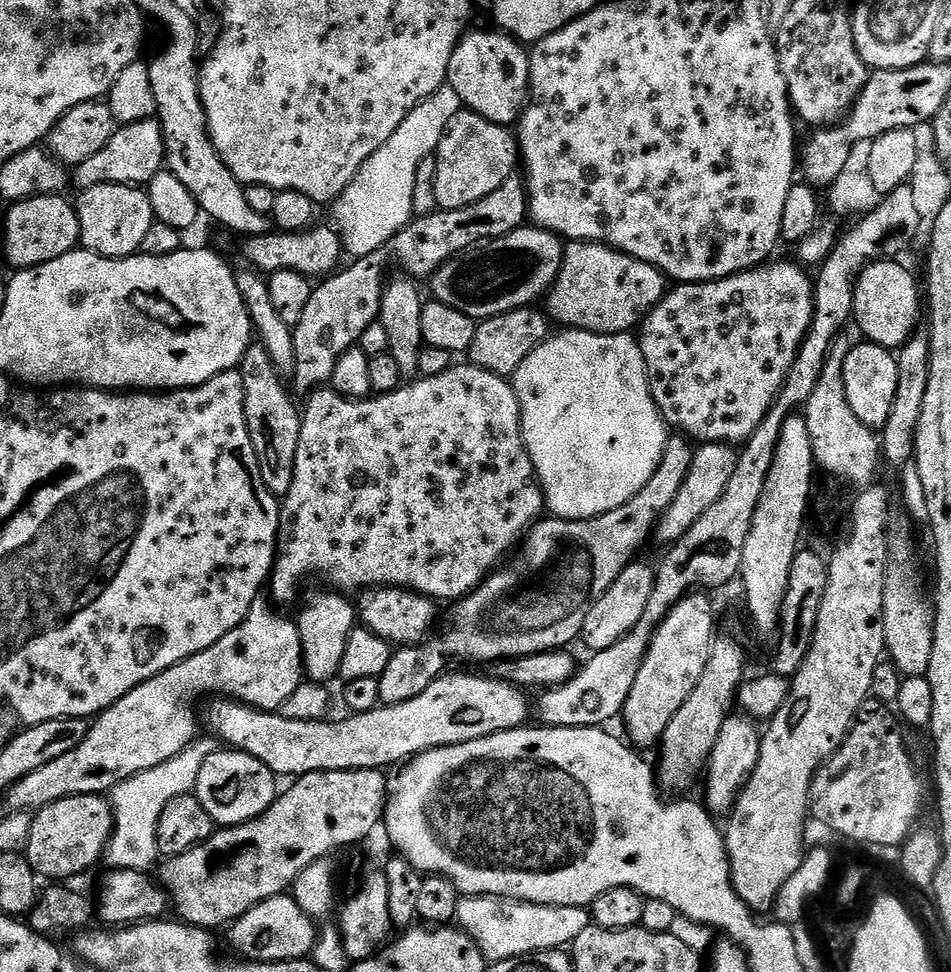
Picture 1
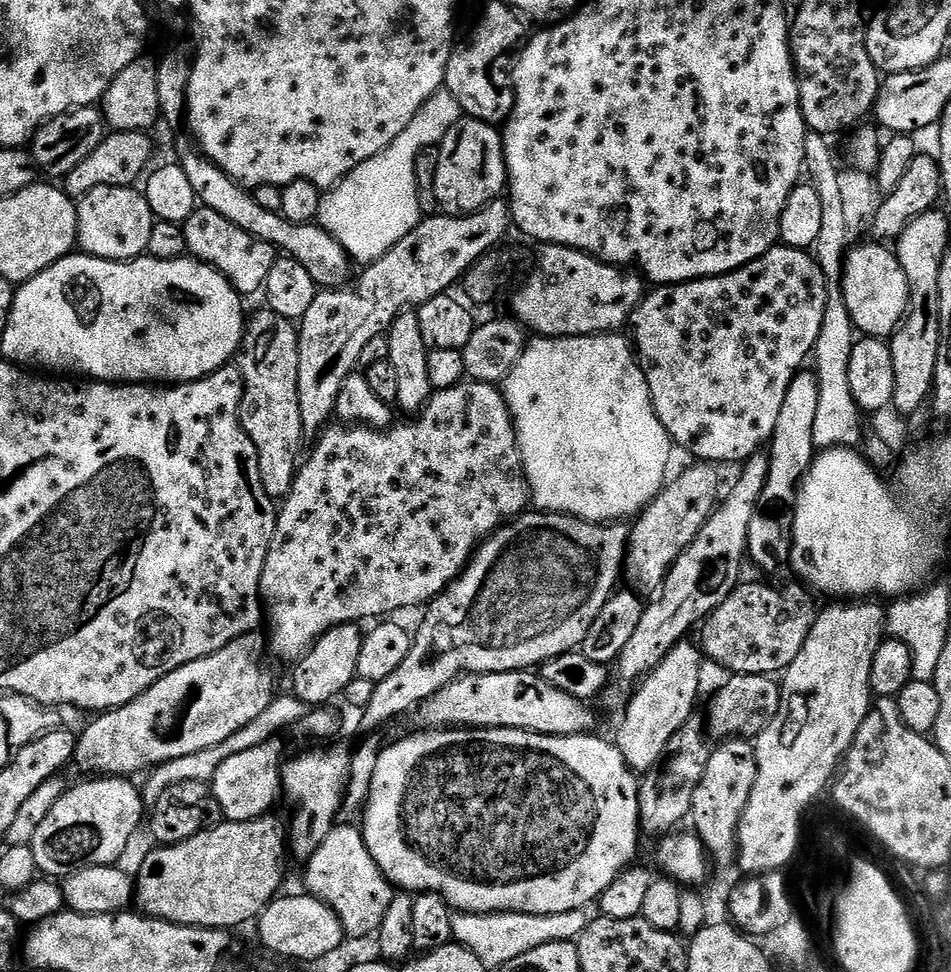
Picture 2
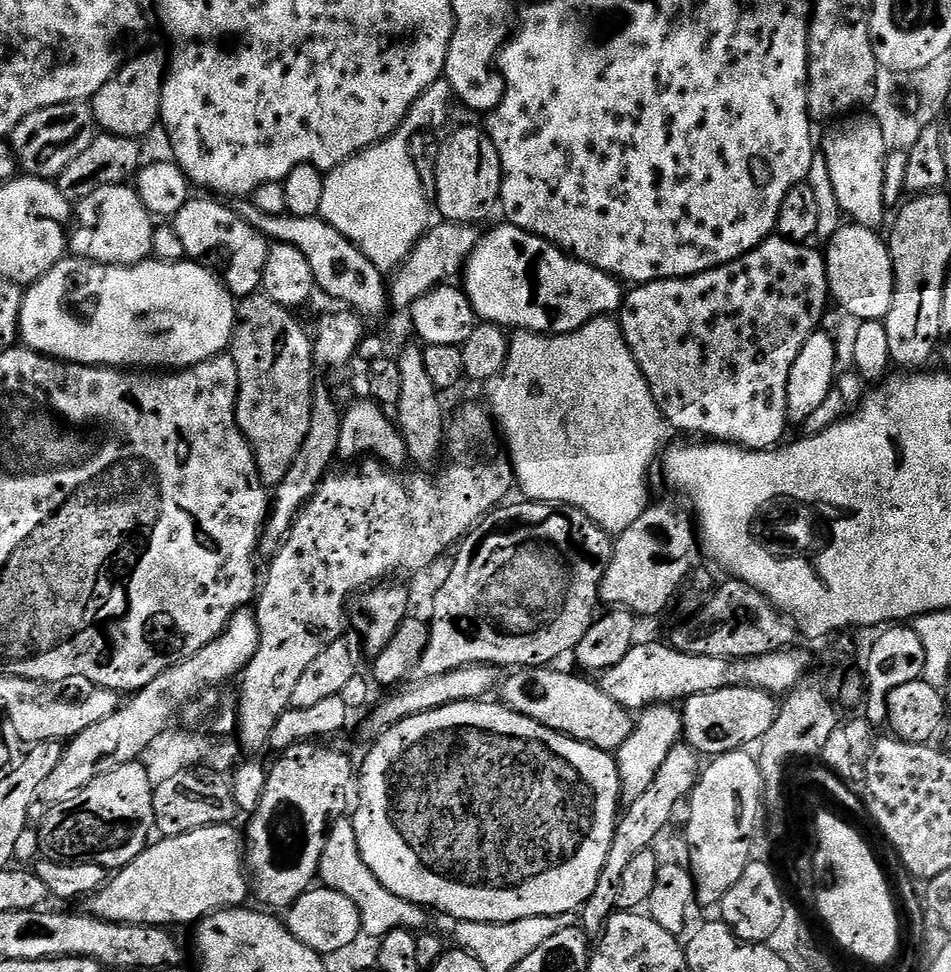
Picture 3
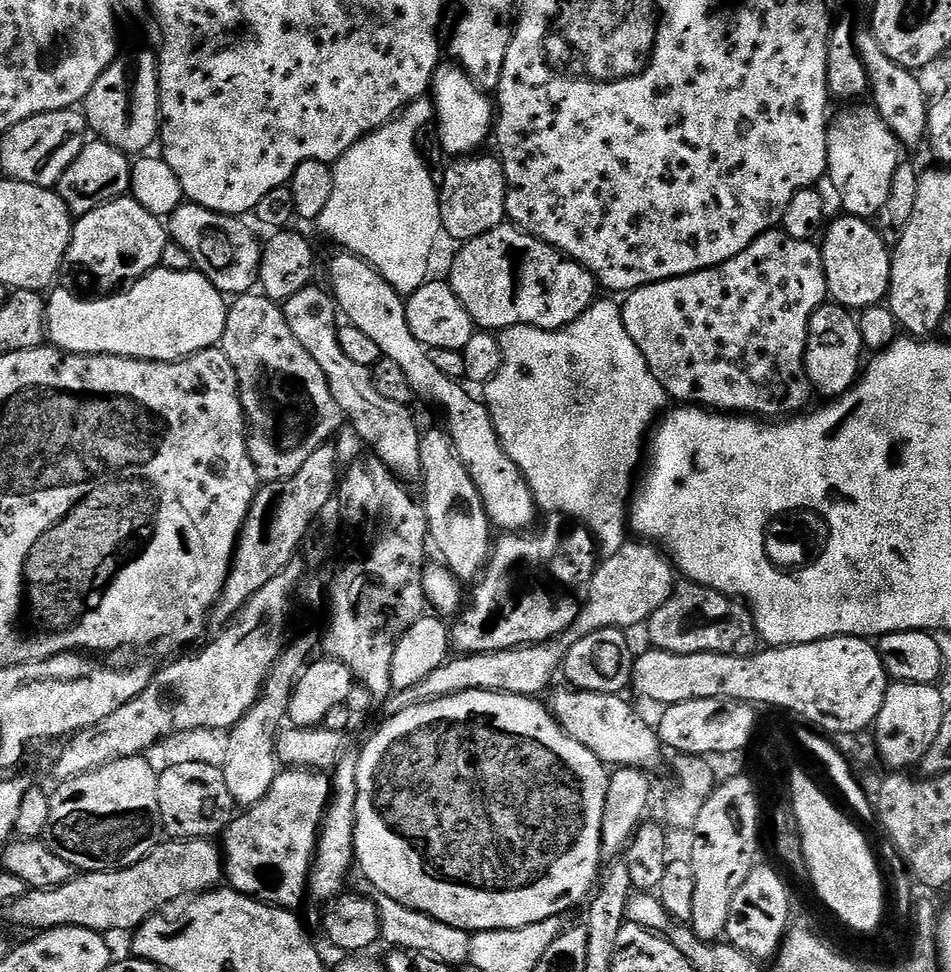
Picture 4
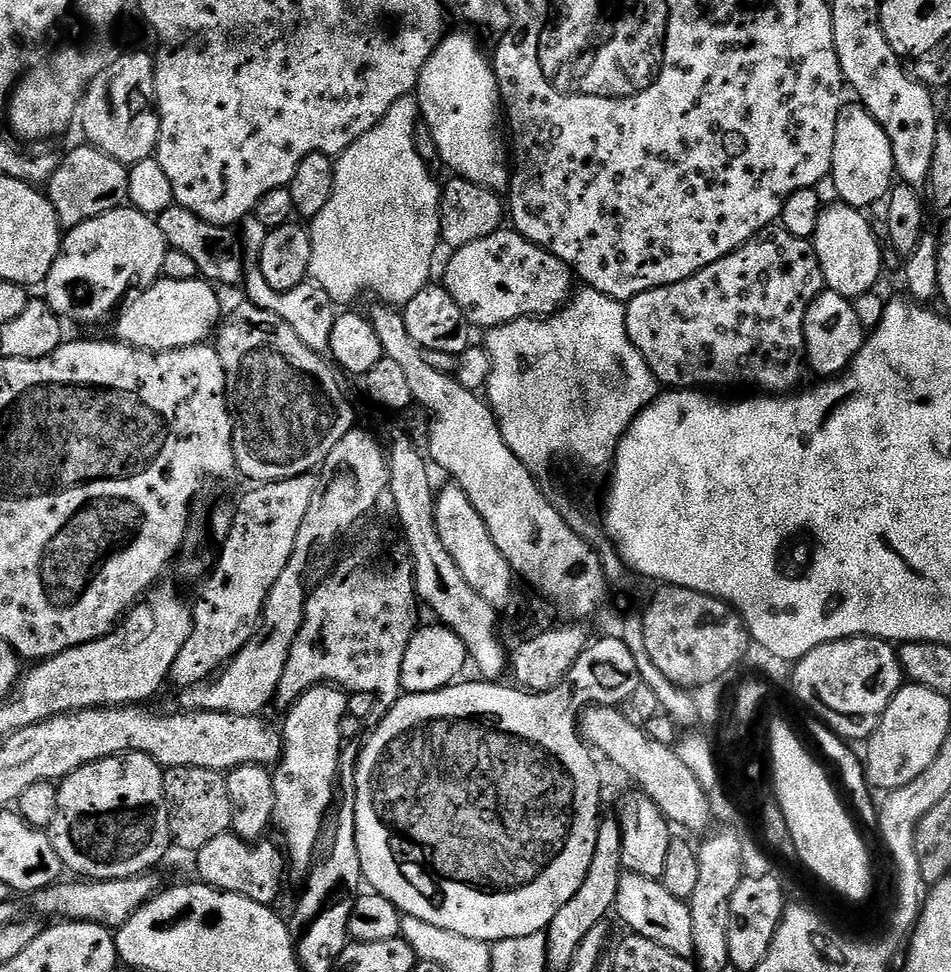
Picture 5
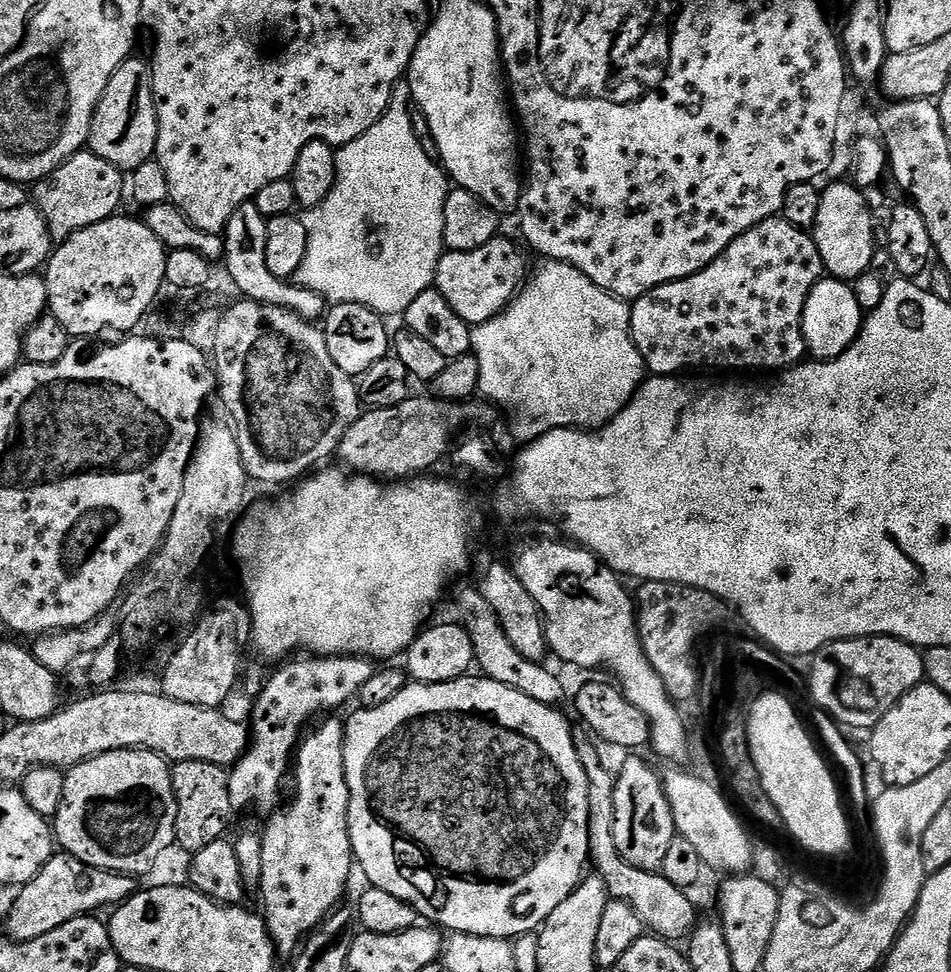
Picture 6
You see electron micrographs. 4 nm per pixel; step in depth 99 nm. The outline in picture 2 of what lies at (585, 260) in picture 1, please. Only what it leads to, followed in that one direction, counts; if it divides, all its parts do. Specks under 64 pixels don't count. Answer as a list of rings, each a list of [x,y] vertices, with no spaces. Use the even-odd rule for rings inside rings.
[[[545,244],[539,250],[541,252],[536,256],[532,273],[512,296],[511,315],[519,320],[525,329],[541,337],[594,336],[615,333],[623,324],[625,327],[631,321],[634,310],[646,295],[646,281],[639,271],[621,270],[617,265],[607,264],[605,260],[600,260],[588,252],[567,248],[561,244]]]

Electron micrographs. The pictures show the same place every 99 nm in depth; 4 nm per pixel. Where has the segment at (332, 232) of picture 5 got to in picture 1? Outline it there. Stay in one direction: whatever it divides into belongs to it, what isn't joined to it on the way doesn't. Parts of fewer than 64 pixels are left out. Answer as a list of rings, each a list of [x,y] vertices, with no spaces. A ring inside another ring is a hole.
[[[447,82],[430,98],[426,98],[410,114],[406,114],[406,122],[390,134],[388,141],[358,170],[358,174],[346,186],[339,200],[335,201],[336,221],[334,227],[340,234],[340,243],[349,257],[359,258],[379,253],[380,247],[391,245],[395,236],[414,217],[414,178],[418,174],[418,166],[427,156],[433,155],[446,134],[446,126],[450,126],[450,118],[457,116],[462,110],[458,94]]]

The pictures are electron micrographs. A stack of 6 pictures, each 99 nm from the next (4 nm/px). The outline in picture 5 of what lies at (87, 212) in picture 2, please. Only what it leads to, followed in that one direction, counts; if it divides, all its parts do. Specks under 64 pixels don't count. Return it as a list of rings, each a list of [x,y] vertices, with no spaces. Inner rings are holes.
[[[125,206],[110,210],[106,214],[98,214],[98,218],[82,222],[82,226],[67,229],[60,245],[60,256],[54,266],[50,266],[50,274],[44,279],[43,299],[47,300],[50,307],[65,321],[77,320],[80,324],[96,324],[108,315],[111,317],[125,303],[129,295],[127,292],[135,284],[137,289],[143,290],[161,279],[162,262],[166,259],[168,250],[168,240],[162,234],[159,223],[145,212]]]

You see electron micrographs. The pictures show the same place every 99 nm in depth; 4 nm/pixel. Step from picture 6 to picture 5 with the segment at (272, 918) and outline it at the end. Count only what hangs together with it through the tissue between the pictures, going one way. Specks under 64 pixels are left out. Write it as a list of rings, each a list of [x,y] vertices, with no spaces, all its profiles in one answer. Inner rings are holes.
[[[329,683],[318,684],[306,690],[288,709],[288,717],[282,723],[284,755],[272,772],[274,782],[274,821],[275,831],[280,831],[283,851],[287,863],[296,872],[308,874],[313,871],[317,859],[316,847],[324,832],[324,819],[329,819],[338,800],[338,781],[340,776],[340,747],[346,744],[342,734],[342,722],[348,717],[349,693]]]

